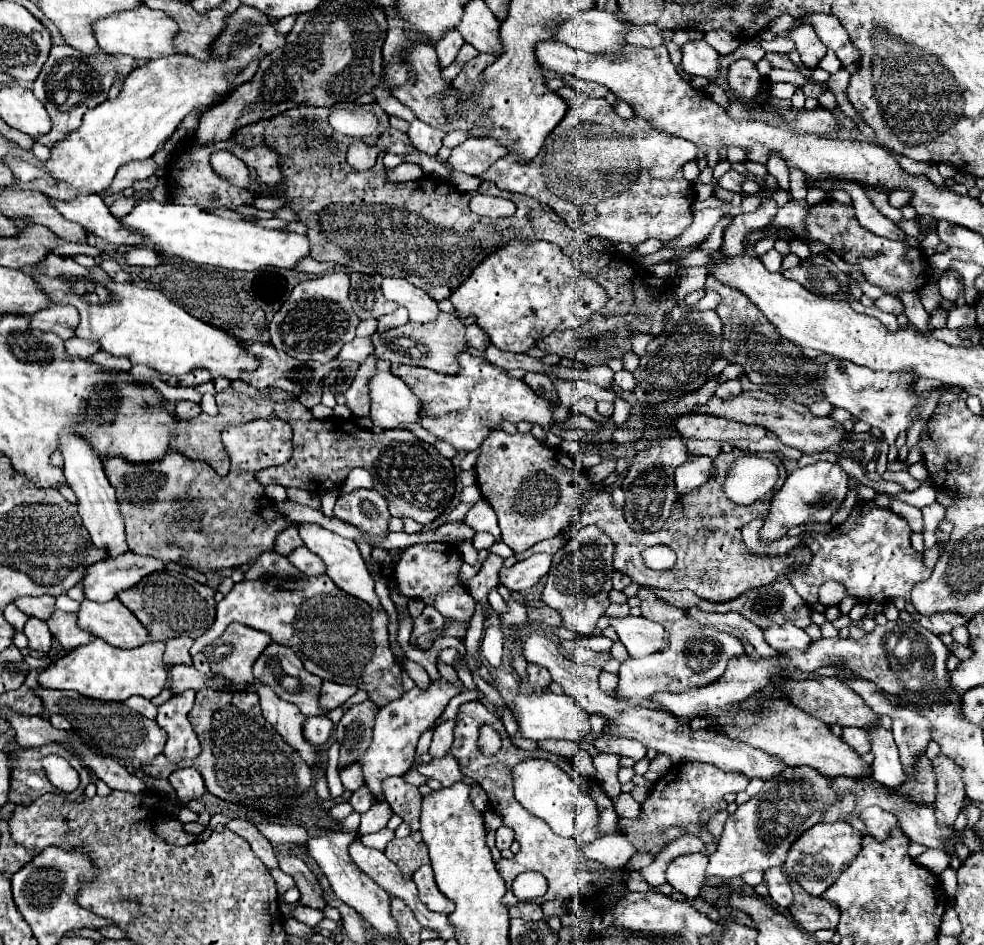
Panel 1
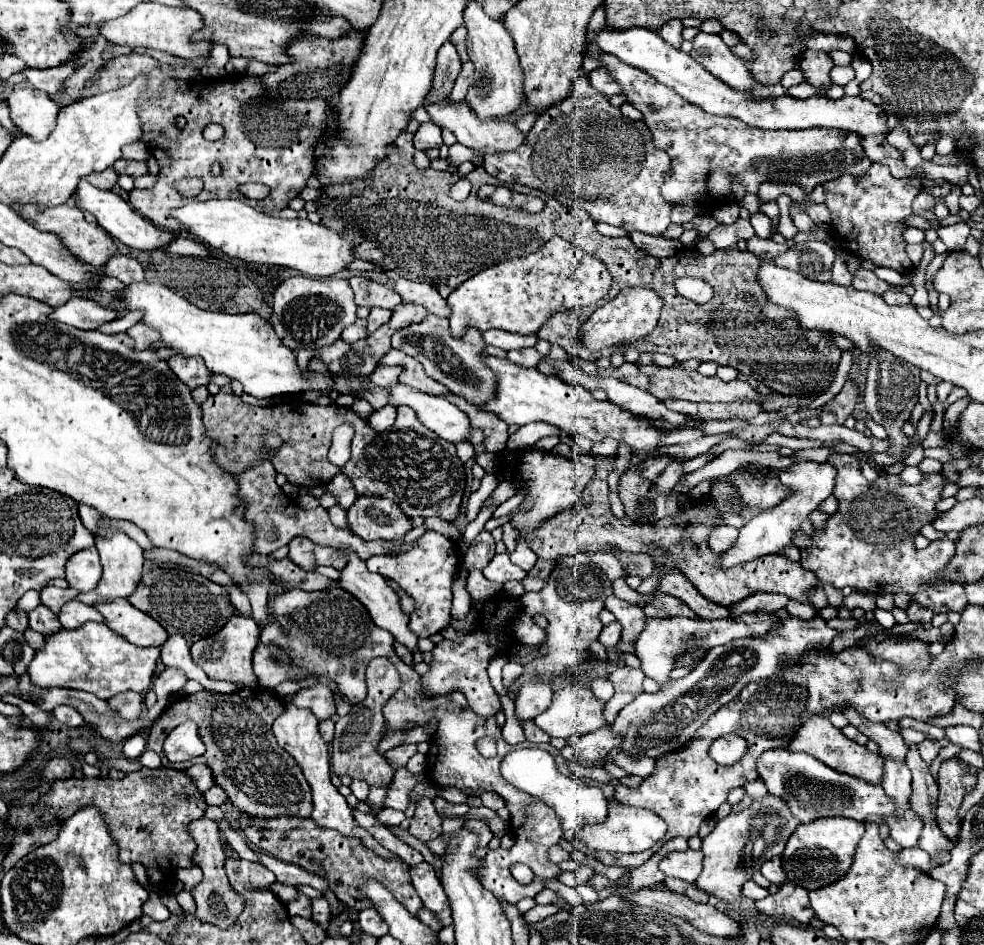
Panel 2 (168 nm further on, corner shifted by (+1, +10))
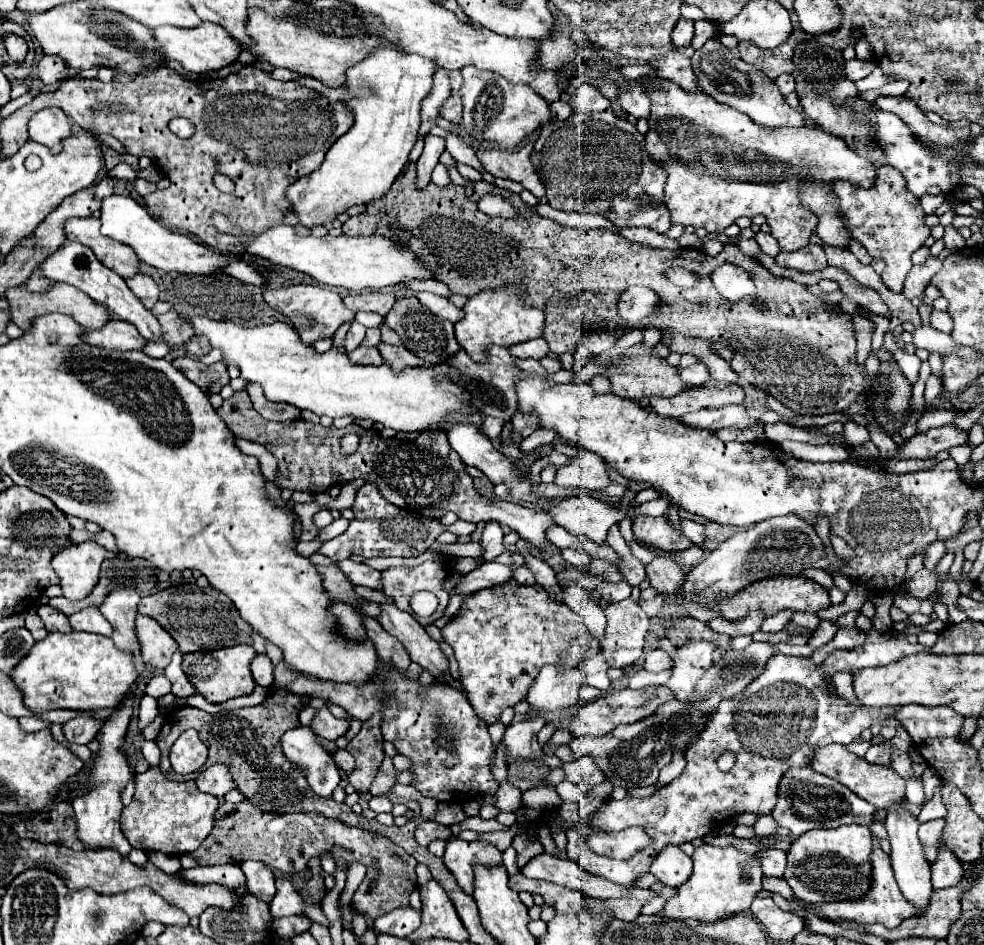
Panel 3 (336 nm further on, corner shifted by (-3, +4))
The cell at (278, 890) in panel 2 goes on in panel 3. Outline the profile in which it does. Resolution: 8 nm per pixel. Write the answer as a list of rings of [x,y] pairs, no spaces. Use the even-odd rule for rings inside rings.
[[[237,863],[213,865],[213,867],[193,867],[187,871],[179,871],[179,877],[189,879],[191,883],[221,883],[233,889],[245,889],[245,875]]]

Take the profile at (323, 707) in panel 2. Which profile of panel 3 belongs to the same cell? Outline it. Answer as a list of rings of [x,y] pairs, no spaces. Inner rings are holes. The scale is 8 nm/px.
[[[319,709],[317,715],[315,715],[315,719],[313,719],[313,723],[311,723],[311,727],[313,727],[313,731],[315,731],[317,735],[335,741],[335,739],[339,739],[341,735],[347,733],[349,721],[347,721],[347,719],[337,719],[337,717],[333,717],[329,709]]]

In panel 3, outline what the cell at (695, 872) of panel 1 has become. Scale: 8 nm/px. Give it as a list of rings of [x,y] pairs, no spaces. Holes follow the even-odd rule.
[[[677,845],[665,847],[663,851],[659,851],[657,859],[651,865],[651,873],[669,887],[679,887],[681,883],[685,883],[685,879],[689,879],[693,869],[693,861],[691,857],[687,857]]]

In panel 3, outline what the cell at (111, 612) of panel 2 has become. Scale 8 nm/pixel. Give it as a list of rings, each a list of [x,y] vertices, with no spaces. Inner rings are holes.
[[[137,615],[137,635],[145,663],[153,665],[155,669],[165,669],[177,651],[173,637],[157,621],[145,615]]]

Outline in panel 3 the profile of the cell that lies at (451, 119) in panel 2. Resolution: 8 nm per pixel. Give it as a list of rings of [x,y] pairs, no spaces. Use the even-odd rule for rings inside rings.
[[[529,143],[517,147],[517,151],[503,151],[503,149],[477,151],[477,157],[491,175],[517,181],[523,185],[523,189],[529,189],[535,197],[541,199],[545,195],[545,187],[539,181],[539,175],[531,163],[531,151],[533,145]]]

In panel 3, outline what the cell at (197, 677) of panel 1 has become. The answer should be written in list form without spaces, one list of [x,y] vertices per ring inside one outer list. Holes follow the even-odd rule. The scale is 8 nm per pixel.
[[[155,675],[145,685],[145,695],[153,697],[153,699],[159,699],[159,697],[163,697],[169,691],[171,691],[171,683],[169,683],[169,679],[165,675]]]

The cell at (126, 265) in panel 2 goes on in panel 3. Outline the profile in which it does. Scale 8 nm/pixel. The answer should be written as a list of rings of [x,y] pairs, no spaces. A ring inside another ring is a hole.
[[[137,275],[133,279],[127,279],[127,285],[141,299],[141,303],[147,309],[151,309],[157,303],[157,299],[159,299],[159,287],[157,287],[157,283],[151,277]]]

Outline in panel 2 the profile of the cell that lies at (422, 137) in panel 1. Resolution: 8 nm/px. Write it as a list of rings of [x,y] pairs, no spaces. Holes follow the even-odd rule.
[[[421,123],[415,137],[415,149],[427,149],[427,147],[439,147],[443,143],[441,129],[435,123]]]

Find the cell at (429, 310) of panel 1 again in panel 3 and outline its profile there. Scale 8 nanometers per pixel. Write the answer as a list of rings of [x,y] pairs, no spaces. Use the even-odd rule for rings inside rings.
[[[417,293],[417,299],[429,309],[433,311],[433,315],[449,319],[451,323],[457,323],[463,319],[463,311],[459,307],[455,307],[449,299],[443,299],[435,293]]]

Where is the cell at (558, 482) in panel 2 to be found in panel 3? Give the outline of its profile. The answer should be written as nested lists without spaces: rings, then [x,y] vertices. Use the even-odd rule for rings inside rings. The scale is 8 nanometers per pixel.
[[[579,449],[579,455],[569,459],[569,463],[557,471],[555,483],[563,487],[605,489],[607,485],[611,485],[609,465],[597,453]]]

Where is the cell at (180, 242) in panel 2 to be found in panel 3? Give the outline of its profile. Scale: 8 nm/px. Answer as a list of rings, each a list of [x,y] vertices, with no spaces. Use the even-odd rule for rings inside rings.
[[[237,261],[237,263],[227,265],[227,273],[233,275],[235,279],[239,279],[239,281],[243,281],[243,283],[251,283],[251,285],[255,285],[255,287],[263,287],[263,285],[265,285],[265,279],[263,279],[253,267],[249,267],[249,265],[243,263],[243,261]]]

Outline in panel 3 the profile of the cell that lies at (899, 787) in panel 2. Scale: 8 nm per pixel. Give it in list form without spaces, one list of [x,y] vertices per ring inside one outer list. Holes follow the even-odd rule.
[[[893,805],[889,809],[889,815],[885,819],[885,827],[889,831],[889,841],[891,841],[891,863],[893,863],[893,871],[895,871],[895,879],[899,883],[899,889],[903,893],[903,897],[913,903],[915,907],[921,907],[925,909],[929,905],[929,899],[931,899],[931,865],[929,861],[925,859],[925,853],[923,853],[923,847],[917,839],[917,827],[919,827],[919,821],[915,817],[911,817],[901,805]]]

